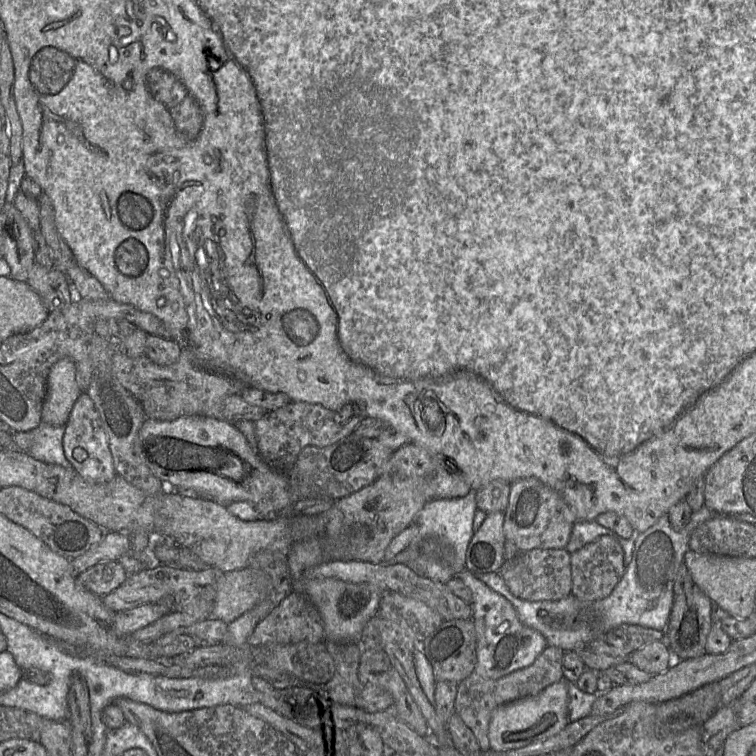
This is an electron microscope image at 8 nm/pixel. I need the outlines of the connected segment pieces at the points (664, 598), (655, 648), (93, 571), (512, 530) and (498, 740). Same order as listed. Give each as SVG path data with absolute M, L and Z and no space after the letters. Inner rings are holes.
M703 505L698 511L692 512L688 524L679 531L675 531L671 527L667 513L661 516L658 521L647 530L637 533L632 559L626 567L624 575L611 594L600 600L581 601L572 594L569 594L567 597L560 600L528 601L513 596L502 577L501 579L484 581L484 583L498 594L508 599L514 606L520 622L523 625L540 632L544 636L547 646L558 647L565 652L578 650L592 640L601 639L608 631L622 624L633 624L666 632L674 602L674 580L679 566L684 561L685 553L689 550L690 536L700 523L715 516L724 515L711 511ZM540 611L547 612L554 619L552 623L544 623L539 616Z
M664 639L651 642L630 654L629 662L656 676L670 669L670 650Z
M118 560L98 563L77 575L77 581L92 593L104 597L127 580L127 572Z
M534 477L520 478L512 482L509 501L504 511L503 532L506 541L514 543L520 551L531 549L564 549L568 544L576 517L562 496Z
M560 681L546 687L534 696L502 704L494 709L489 725L489 743L493 751L519 749L544 741L562 731L569 723L568 681Z

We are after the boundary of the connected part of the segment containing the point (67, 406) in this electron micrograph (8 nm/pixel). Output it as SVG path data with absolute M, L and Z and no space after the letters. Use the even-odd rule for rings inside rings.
M68 358L56 362L47 377L46 396L41 413L42 423L51 426L65 425L80 394L74 362Z

